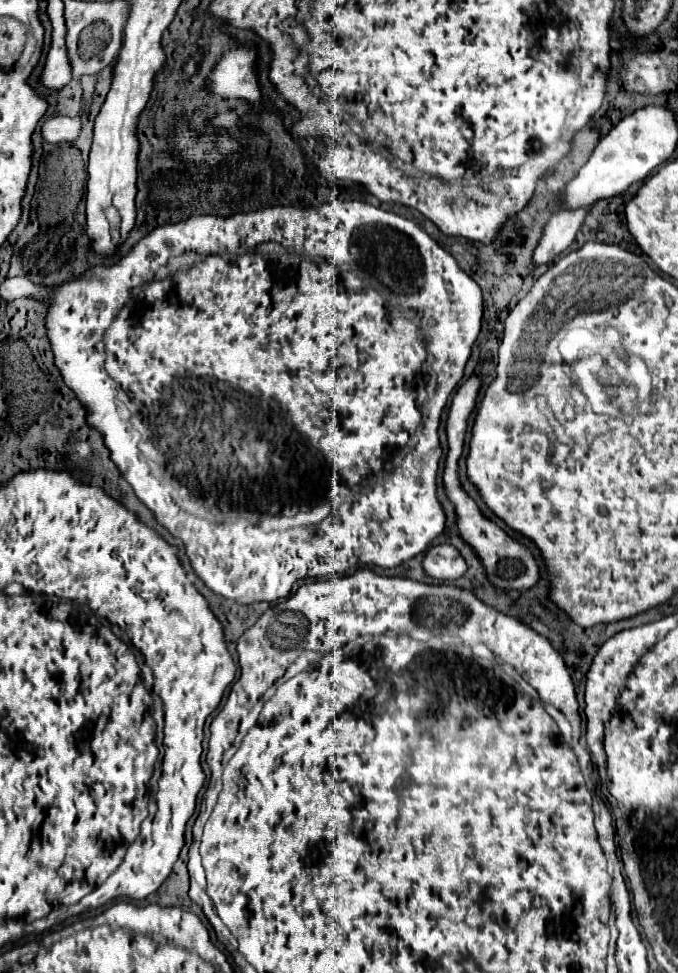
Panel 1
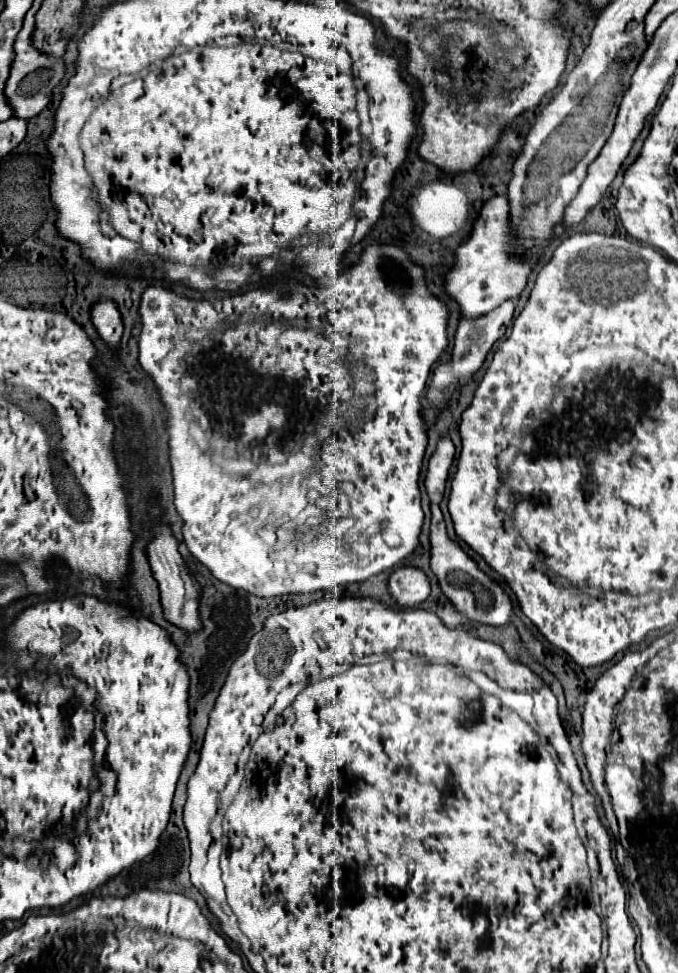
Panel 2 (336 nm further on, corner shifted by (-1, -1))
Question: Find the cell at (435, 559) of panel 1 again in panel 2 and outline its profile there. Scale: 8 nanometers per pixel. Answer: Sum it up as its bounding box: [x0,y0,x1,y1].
[388,567,430,607]

